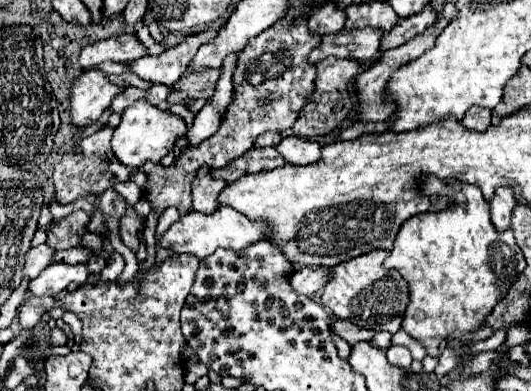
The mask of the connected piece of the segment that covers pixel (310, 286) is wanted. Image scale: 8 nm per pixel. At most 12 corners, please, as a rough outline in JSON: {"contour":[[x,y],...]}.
{"contour":[[301,267],[295,291],[311,297],[331,279],[329,267]]}

